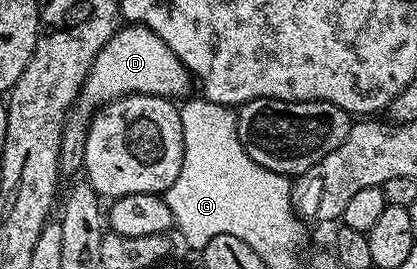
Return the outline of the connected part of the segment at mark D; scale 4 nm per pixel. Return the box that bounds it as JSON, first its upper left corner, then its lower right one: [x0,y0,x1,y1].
[60,25,193,175]

